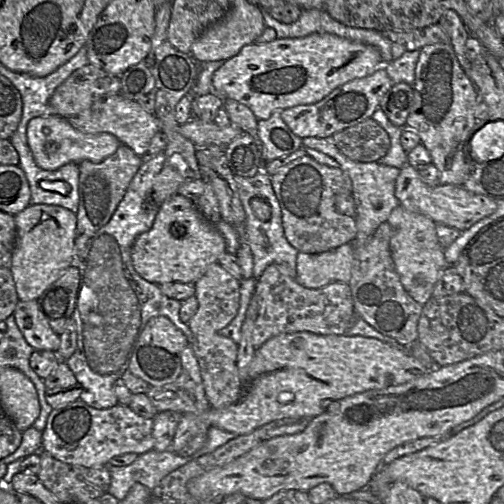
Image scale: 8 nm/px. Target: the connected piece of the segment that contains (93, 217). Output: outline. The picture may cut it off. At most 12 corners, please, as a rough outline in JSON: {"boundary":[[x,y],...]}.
{"boundary":[[128,146],[78,164],[76,254],[110,220],[142,162]]}

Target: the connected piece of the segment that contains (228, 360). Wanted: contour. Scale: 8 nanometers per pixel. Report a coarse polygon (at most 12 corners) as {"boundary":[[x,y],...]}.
{"boundary":[[218,263],[194,284],[186,323],[210,407],[240,396],[238,343],[219,334],[241,281]]}

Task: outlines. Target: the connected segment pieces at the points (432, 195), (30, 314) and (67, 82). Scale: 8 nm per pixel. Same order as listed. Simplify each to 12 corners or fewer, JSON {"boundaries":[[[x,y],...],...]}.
{"boundaries":[[[408,161],[396,179],[405,209],[464,232],[496,200],[463,186],[427,185]],[[37,299],[18,301],[13,316],[35,350],[55,352],[60,335]],[[88,63],[53,92],[49,106],[80,115],[121,92],[118,76]]]}

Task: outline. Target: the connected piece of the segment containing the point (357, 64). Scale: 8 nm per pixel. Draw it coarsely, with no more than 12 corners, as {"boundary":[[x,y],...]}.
{"boundary":[[329,33],[252,43],[213,74],[258,120],[384,68]]}

